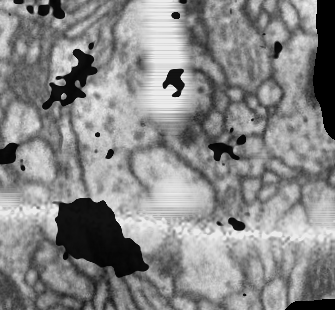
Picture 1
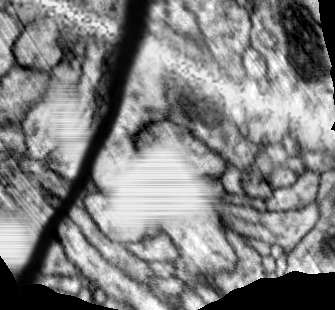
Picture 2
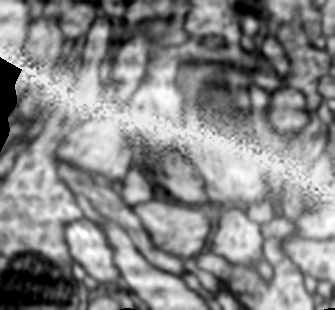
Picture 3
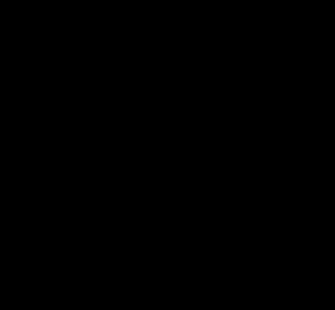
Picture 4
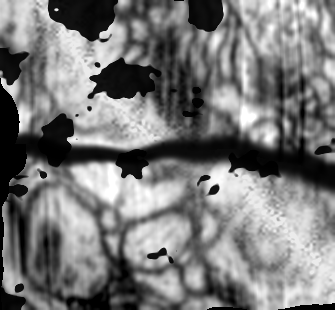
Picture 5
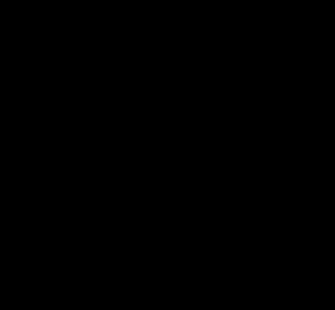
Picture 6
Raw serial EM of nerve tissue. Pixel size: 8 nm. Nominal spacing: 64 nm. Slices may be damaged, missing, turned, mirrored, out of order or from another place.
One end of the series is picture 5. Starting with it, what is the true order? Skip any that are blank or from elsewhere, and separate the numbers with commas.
5, 3, 2, 1

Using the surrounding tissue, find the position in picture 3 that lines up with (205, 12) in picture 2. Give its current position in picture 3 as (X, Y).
(289, 46)

